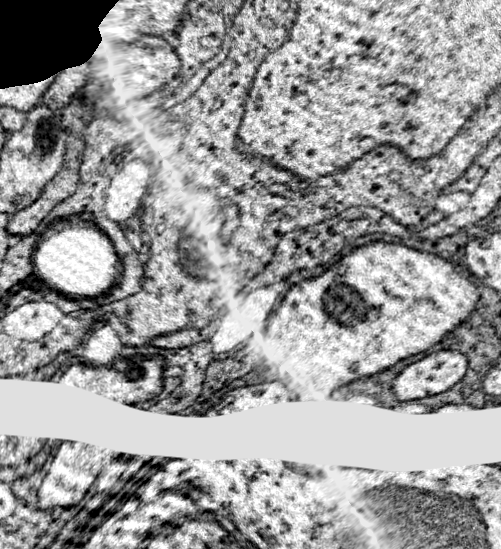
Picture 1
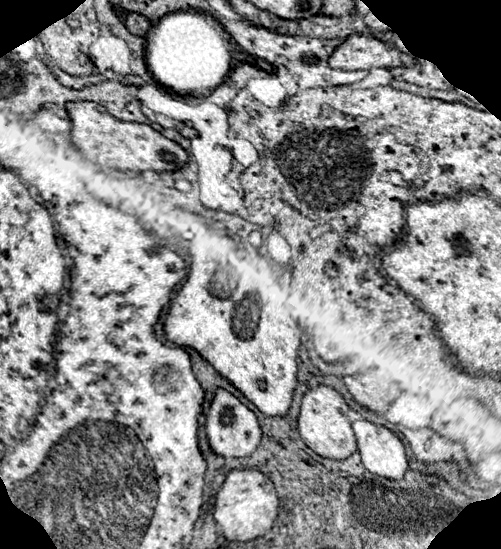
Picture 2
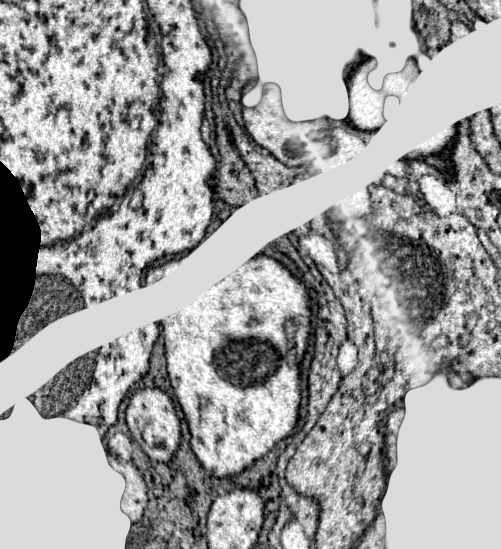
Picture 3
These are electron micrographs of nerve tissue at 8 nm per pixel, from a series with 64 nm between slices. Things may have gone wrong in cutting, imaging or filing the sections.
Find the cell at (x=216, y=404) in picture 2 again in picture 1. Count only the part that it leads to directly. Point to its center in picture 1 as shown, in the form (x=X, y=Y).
(x=425, y=377)

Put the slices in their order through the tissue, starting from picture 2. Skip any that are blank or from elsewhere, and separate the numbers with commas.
2, 3, 1

